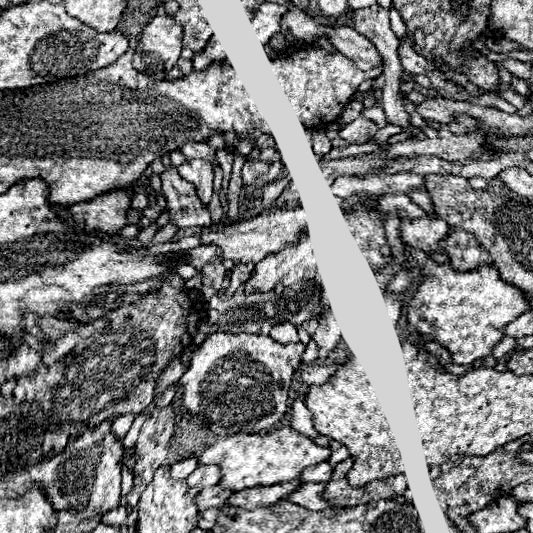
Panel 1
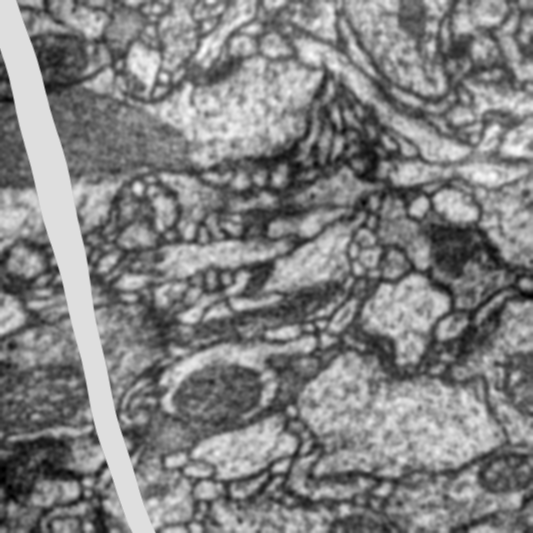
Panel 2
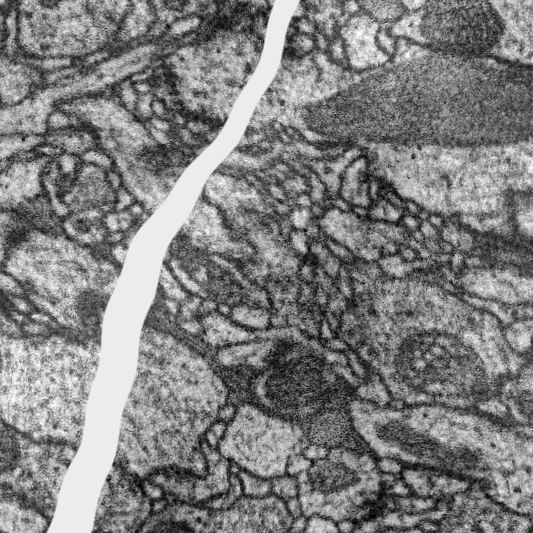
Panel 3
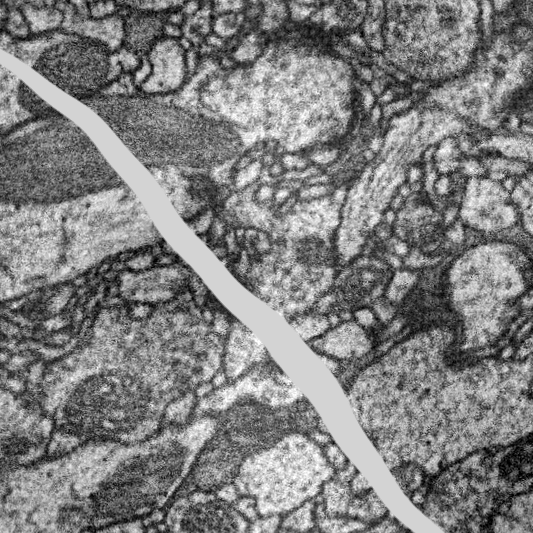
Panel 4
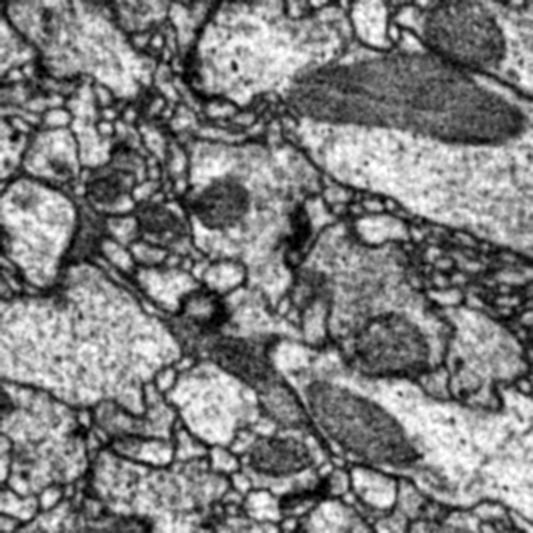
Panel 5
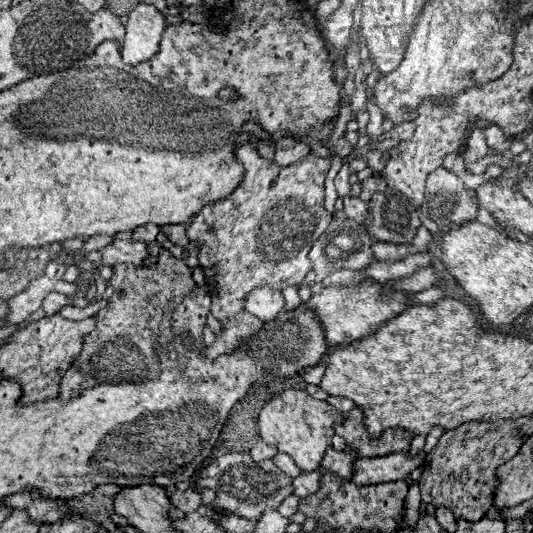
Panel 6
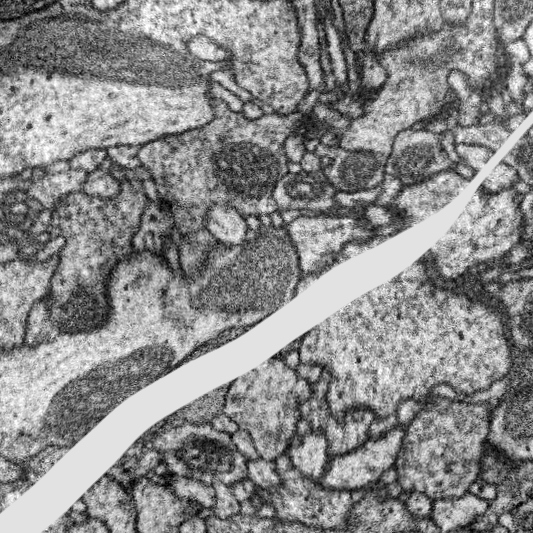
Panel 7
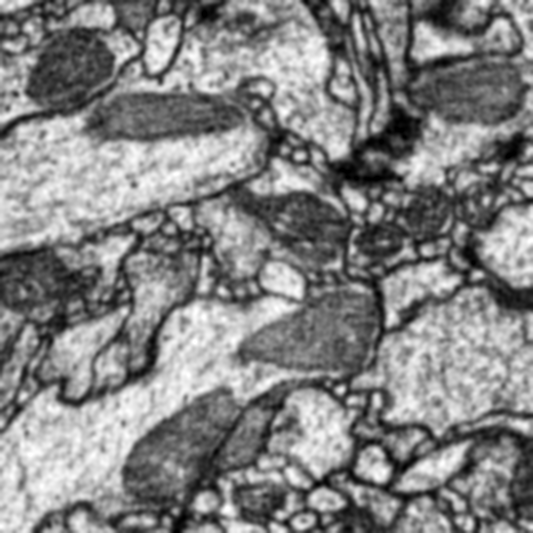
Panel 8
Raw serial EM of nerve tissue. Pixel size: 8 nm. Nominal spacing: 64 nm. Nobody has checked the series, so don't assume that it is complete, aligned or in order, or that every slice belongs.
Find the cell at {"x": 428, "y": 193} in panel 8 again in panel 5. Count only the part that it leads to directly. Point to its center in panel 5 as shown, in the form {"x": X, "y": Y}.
{"x": 107, "y": 192}

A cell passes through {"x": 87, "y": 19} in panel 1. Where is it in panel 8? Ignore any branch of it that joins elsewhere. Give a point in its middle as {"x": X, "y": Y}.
{"x": 100, "y": 14}

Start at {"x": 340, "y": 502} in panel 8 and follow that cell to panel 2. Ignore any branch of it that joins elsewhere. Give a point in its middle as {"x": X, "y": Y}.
{"x": 208, "y": 489}

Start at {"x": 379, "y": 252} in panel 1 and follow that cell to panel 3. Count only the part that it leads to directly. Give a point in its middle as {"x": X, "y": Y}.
{"x": 203, "y": 228}

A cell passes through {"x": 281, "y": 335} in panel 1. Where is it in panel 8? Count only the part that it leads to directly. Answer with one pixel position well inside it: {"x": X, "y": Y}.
{"x": 280, "y": 279}

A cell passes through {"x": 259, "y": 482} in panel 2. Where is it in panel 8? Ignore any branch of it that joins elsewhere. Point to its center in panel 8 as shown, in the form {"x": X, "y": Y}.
{"x": 372, "y": 465}

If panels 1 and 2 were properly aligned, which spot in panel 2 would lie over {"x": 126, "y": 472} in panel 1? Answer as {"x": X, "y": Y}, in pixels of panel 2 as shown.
{"x": 83, "y": 467}

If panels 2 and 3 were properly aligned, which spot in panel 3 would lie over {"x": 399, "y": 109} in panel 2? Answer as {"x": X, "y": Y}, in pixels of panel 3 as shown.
{"x": 71, "y": 78}

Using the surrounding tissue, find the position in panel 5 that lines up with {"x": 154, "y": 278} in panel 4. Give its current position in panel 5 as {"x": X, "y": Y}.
{"x": 356, "y": 219}

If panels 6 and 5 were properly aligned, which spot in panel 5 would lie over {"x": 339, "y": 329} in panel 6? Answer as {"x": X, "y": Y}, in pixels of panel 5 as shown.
{"x": 157, "y": 295}

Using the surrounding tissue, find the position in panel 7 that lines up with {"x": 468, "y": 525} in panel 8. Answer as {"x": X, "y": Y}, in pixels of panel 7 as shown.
{"x": 420, "y": 505}

